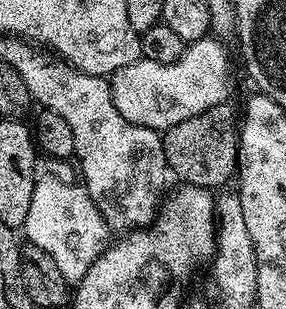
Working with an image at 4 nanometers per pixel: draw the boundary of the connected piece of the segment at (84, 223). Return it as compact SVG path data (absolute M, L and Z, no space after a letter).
M45 173L38 178L31 193L31 209L27 209L23 234L28 242L39 245L39 249L43 249L43 253L59 265L59 273L63 273L69 284L75 285L87 277L87 271L101 256L107 243L105 238L110 238L111 232L84 186L76 182L64 183L56 176Z

